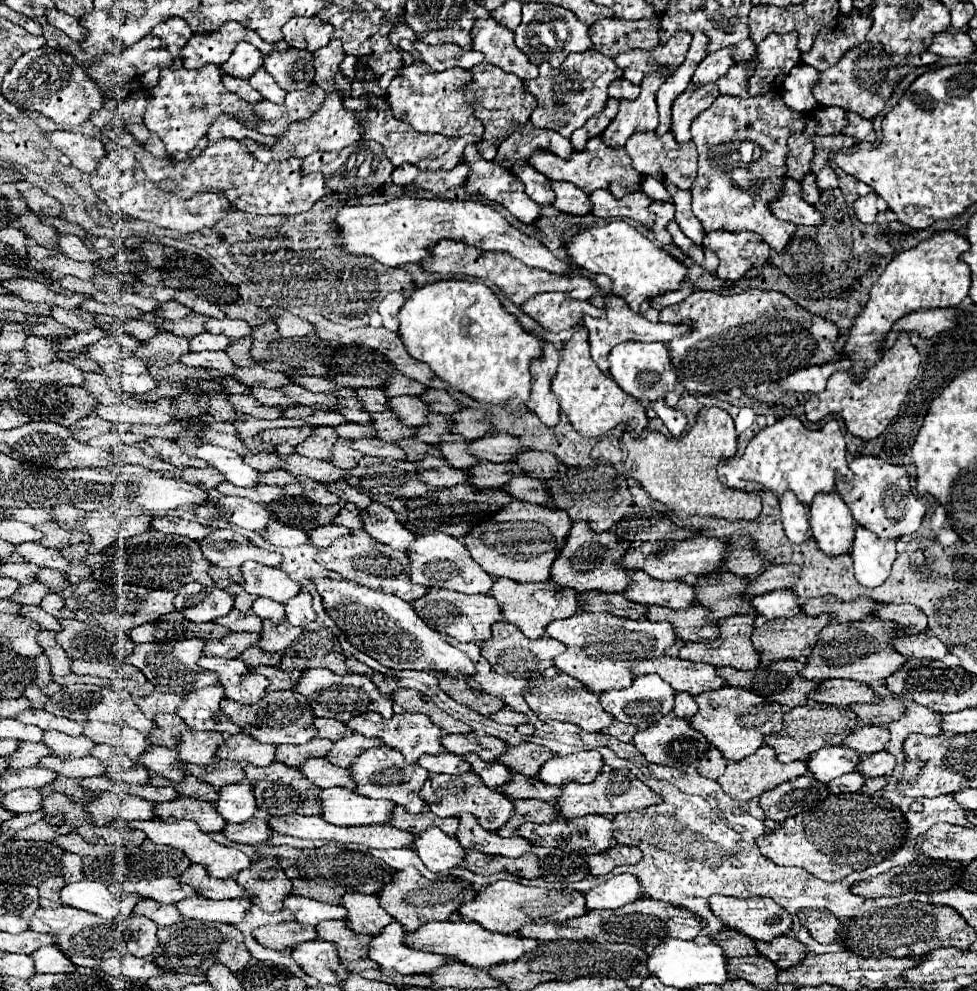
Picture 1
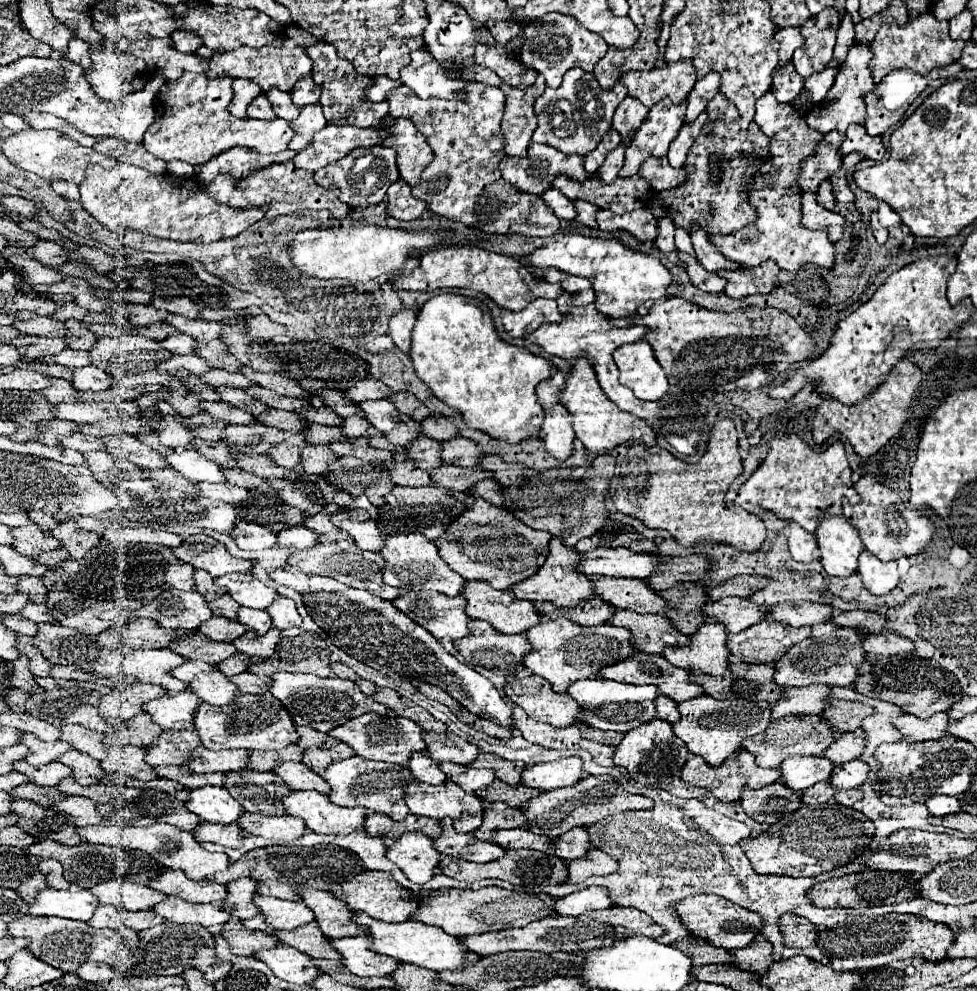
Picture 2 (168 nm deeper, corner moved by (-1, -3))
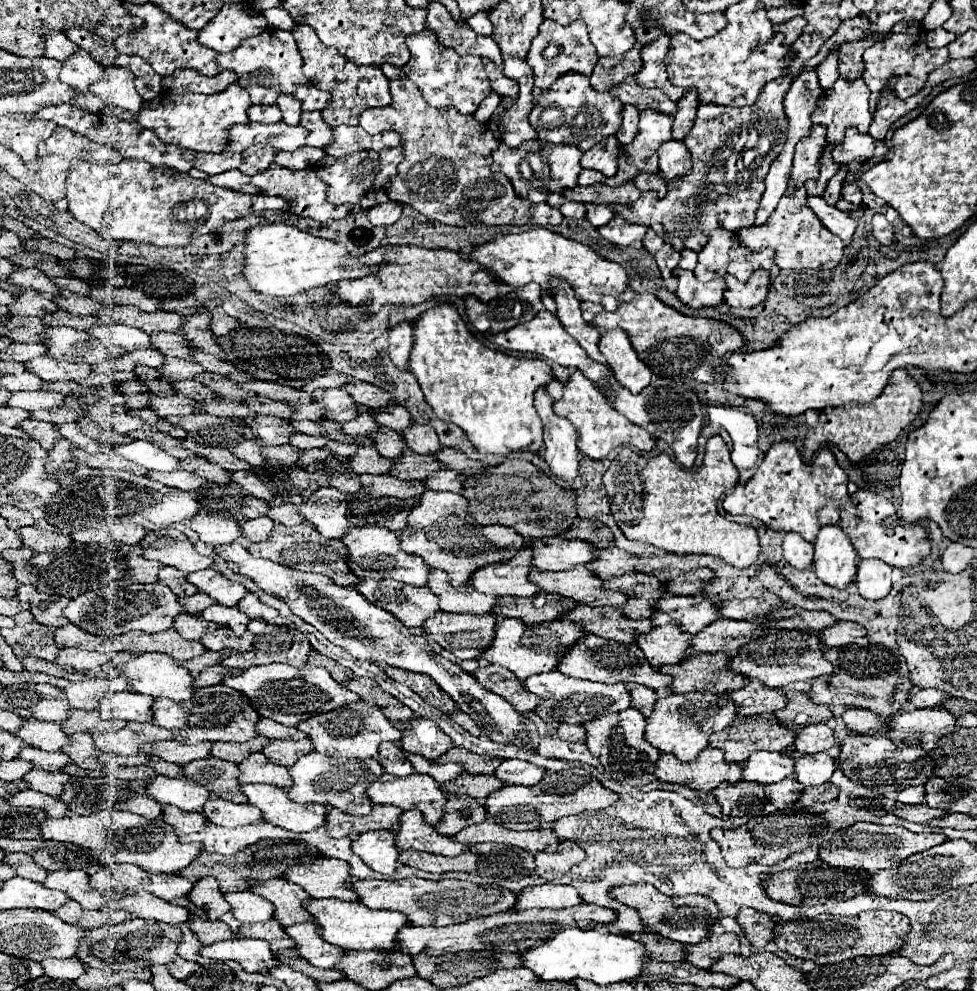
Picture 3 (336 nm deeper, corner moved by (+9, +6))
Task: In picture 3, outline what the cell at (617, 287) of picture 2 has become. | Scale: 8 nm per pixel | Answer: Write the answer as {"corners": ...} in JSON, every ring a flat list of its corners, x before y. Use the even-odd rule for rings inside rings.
{"corners":[[547,228,497,236,495,240,471,252,469,258,479,262,483,268,487,268,495,276,499,276,499,280,511,284,513,288,521,288,529,282,537,282,545,292,545,278,561,276,575,288,575,294,579,296,581,302,589,300,599,304,603,296,621,296,629,286,629,272,621,264,603,258,587,244,565,238]]}

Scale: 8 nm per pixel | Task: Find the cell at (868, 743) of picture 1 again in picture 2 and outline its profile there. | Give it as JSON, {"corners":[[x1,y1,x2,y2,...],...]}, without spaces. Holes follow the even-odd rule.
{"corners":[[857,729,853,733,835,735,835,741,825,749,823,755,833,763,847,763,861,755,863,745,865,745,865,733]]}

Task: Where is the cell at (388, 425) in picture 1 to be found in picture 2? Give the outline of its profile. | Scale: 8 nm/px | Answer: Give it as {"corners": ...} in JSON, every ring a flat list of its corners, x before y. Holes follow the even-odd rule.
{"corners":[[353,415,353,417,347,417,343,423,341,423,341,429,345,435,349,435,349,439,359,439,359,437,367,437,367,429,371,425,359,417,359,415]]}

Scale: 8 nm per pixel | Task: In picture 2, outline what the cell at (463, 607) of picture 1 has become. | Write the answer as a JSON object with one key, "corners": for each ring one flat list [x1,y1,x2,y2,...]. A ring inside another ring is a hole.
{"corners":[[401,591,393,605,417,625,425,627,435,639,457,641,469,633,469,617,461,595,447,597,437,591]]}

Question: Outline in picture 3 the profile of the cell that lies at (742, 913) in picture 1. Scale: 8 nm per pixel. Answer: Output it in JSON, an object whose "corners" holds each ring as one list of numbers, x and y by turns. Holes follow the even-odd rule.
{"corners":[[651,884,619,886,619,888,611,890,611,896,617,898,619,902,627,904,627,906,637,908,649,930,655,930,657,934,661,934,665,938,671,938,671,940,677,940,677,942,683,942,683,944,699,944,699,942,703,942,707,938,711,926,717,924,719,914,721,914,717,904,709,896,687,894,687,896,673,898,673,896,661,894]]}

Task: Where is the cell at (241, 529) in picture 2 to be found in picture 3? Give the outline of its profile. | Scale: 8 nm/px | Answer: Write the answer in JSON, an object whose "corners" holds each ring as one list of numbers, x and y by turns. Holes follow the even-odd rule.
{"corners":[[197,514,187,522,189,528,193,528,199,538,207,544,233,544,243,536,243,530,237,520,223,518,217,514]]}

